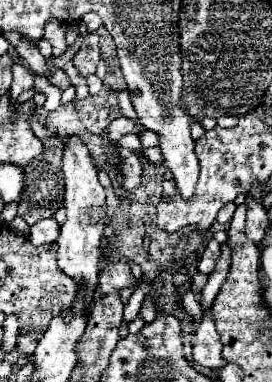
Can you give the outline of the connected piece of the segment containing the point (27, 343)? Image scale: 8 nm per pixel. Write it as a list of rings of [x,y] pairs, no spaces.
[[[19,335],[17,337],[17,349],[21,355],[31,355],[35,345],[37,345],[37,341],[31,335]]]

